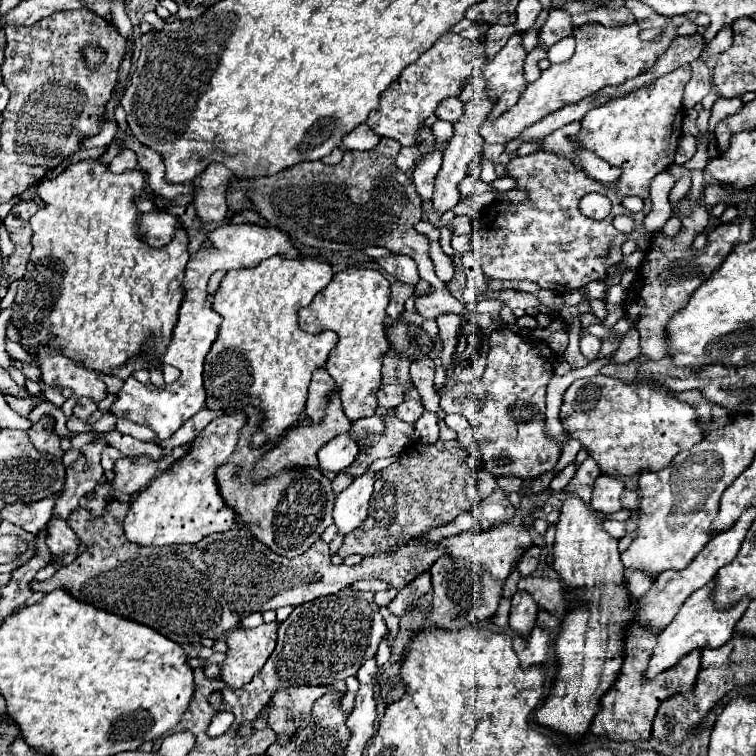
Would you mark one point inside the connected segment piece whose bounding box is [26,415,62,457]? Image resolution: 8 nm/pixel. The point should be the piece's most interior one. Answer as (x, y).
(42, 434)

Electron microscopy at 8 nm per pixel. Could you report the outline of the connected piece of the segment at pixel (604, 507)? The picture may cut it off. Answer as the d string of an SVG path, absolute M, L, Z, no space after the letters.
M598 475L594 481L594 493L592 493L592 509L612 513L620 511L620 495L624 491L624 481L620 477L612 475Z

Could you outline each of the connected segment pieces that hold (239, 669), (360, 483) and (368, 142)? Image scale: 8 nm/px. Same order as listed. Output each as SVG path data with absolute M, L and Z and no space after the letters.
M262 623L256 629L234 629L228 635L228 651L220 667L220 679L230 689L240 689L264 667L276 647L276 631L276 623Z
M368 471L364 477L352 481L334 501L334 523L342 535L358 529L368 515L368 501L374 491L376 473Z
M366 123L358 125L356 129L352 129L344 139L342 139L342 149L358 149L358 151L366 151L372 149L374 145L378 145L380 135L376 135Z

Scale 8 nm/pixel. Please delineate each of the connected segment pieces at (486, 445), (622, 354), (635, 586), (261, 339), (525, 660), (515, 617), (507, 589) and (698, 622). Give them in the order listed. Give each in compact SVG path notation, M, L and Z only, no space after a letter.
M496 329L490 335L490 351L484 375L480 381L466 383L468 395L460 397L458 403L464 409L460 415L468 419L472 429L476 431L476 443L482 451L482 469L492 477L520 477L520 479L536 479L542 473L550 471L560 457L560 445L550 441L544 435L544 411L546 411L546 385L554 375L556 355L544 341L528 341L512 333L510 329Z
M630 329L622 341L620 347L610 355L610 363L614 365L624 365L624 363L632 363L634 359L640 357L640 345L638 345L638 333L636 329Z
M626 571L626 583L628 583L628 591L634 597L634 601L638 601L638 597L642 597L654 583L654 579L646 579L642 573L630 573Z
M270 257L254 269L226 273L214 293L212 309L222 317L218 337L204 363L206 407L228 411L242 405L262 409L260 431L250 439L252 449L276 445L288 429L306 419L304 407L314 369L326 365L338 337L332 331L308 335L298 327L298 309L310 303L332 279L330 263L314 257L288 261Z
M538 627L530 635L530 639L514 637L514 651L520 659L520 665L524 669L528 669L532 665L544 663L546 651L548 651L548 641L550 641L550 635L544 629L538 629Z
M518 591L512 597L512 609L510 609L510 627L512 627L512 631L516 631L522 637L528 637L534 629L536 613L538 613L538 607L532 601L532 597L524 591Z
M514 569L512 573L510 573L510 577L504 581L504 591L502 591L502 597L512 597L518 589L516 589L516 583L518 583L518 579L520 579L520 573Z
M714 581L710 583L710 585L706 585L706 587L702 587L702 589L698 589L696 593L692 593L686 601L684 601L684 605L680 607L680 611L676 613L676 617L674 617L674 621L658 635L658 643L656 643L656 647L654 647L654 651L652 651L652 657L650 657L650 663L648 663L648 669L646 669L646 679L650 677L650 679L654 679L658 673L662 673L664 669L670 669L670 667L674 667L682 657L686 657L688 653L692 653L694 649L704 649L704 647L708 647L708 649L718 649L718 647L722 647L730 637L732 637L732 631L734 631L734 627L736 627L736 623L740 621L740 617L742 617L742 613L746 611L746 607L748 607L748 601L740 601L740 605L736 605L736 609L726 609L724 613L720 613L720 611L716 611L716 607L712 605L712 585L714 585Z

